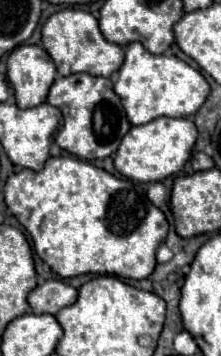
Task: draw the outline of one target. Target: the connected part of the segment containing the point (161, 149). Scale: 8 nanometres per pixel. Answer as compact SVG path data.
M155 118L143 126L133 126L127 136L123 136L117 154L115 168L129 180L137 182L159 182L167 176L177 174L191 156L193 144L197 140L197 128L193 120L187 118Z

